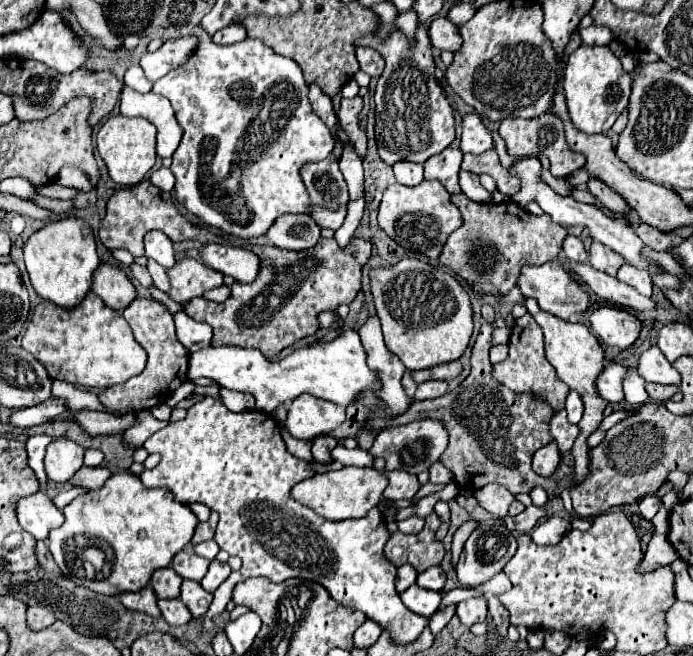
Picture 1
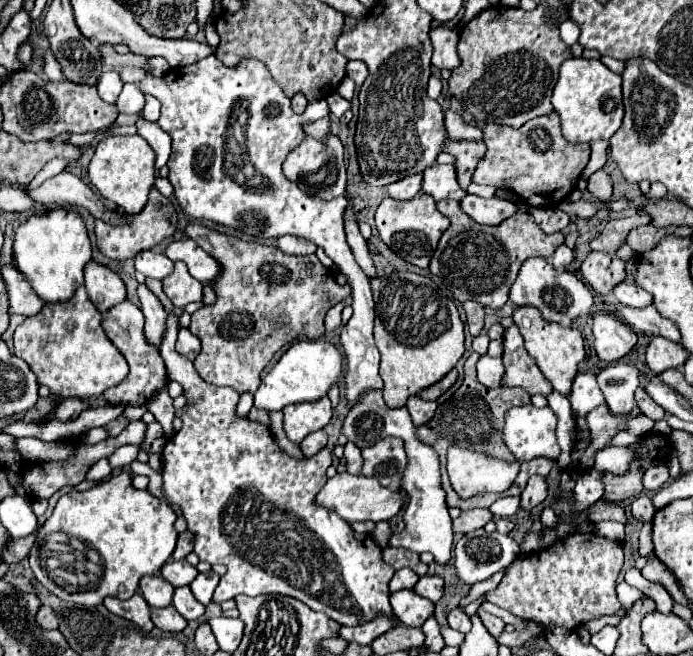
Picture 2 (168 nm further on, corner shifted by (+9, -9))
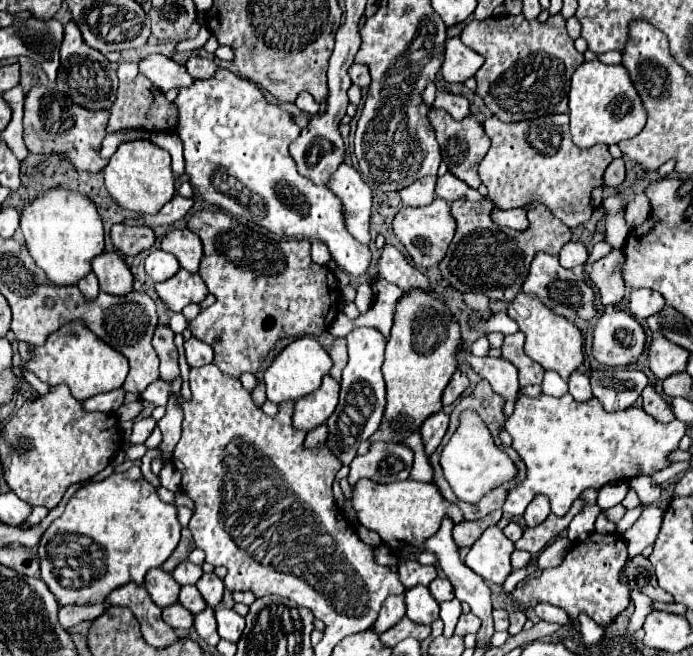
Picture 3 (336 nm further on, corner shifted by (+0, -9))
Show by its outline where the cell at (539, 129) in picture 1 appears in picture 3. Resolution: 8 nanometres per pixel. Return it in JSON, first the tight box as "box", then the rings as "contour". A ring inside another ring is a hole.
{"box":[478,113,612,229],"contour":[[[566,113],[518,123],[504,123],[492,115],[482,125],[492,139],[492,147],[480,163],[478,173],[488,187],[488,197],[498,209],[526,207],[530,197],[538,197],[570,229],[590,219],[594,211],[592,191],[604,185],[604,171],[612,163],[606,145],[594,145],[592,149],[576,147],[572,143],[570,119]]]}

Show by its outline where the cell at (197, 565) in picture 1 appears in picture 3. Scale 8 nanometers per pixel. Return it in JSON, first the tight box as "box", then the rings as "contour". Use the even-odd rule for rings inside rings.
{"box":[172,561,202,585],"contour":[[[182,561],[174,571],[172,577],[180,583],[180,585],[196,585],[196,581],[202,577],[202,567],[194,565],[190,561]]]}

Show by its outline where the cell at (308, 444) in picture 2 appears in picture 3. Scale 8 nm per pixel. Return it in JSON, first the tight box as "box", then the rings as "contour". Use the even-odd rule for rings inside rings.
{"box":[304,425,326,447],"contour":[[[318,425],[306,433],[306,439],[304,439],[306,447],[320,447],[324,443],[326,443],[326,425]]]}

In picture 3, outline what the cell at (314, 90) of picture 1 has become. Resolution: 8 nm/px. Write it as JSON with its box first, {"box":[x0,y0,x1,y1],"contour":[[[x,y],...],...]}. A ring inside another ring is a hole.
{"box":[294,93,320,115],"contour":[[[300,93],[294,103],[296,103],[296,107],[298,107],[302,113],[306,113],[306,115],[316,115],[318,109],[320,109],[320,105],[316,103],[316,99],[314,99],[310,93]]]}

